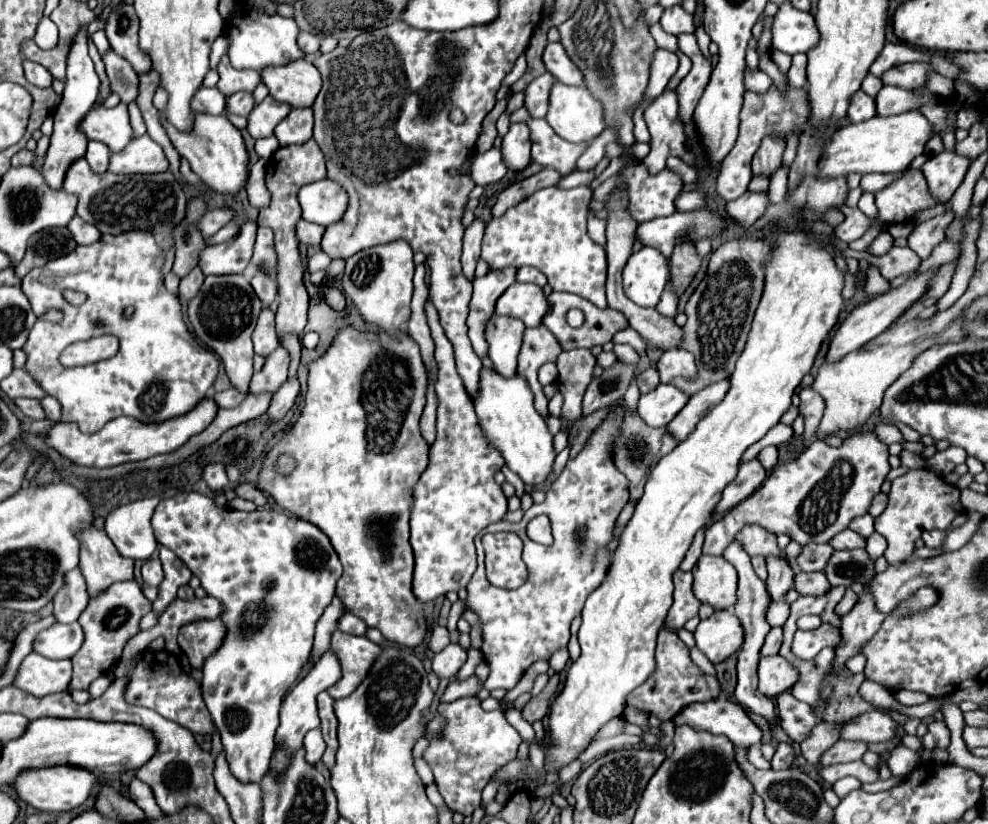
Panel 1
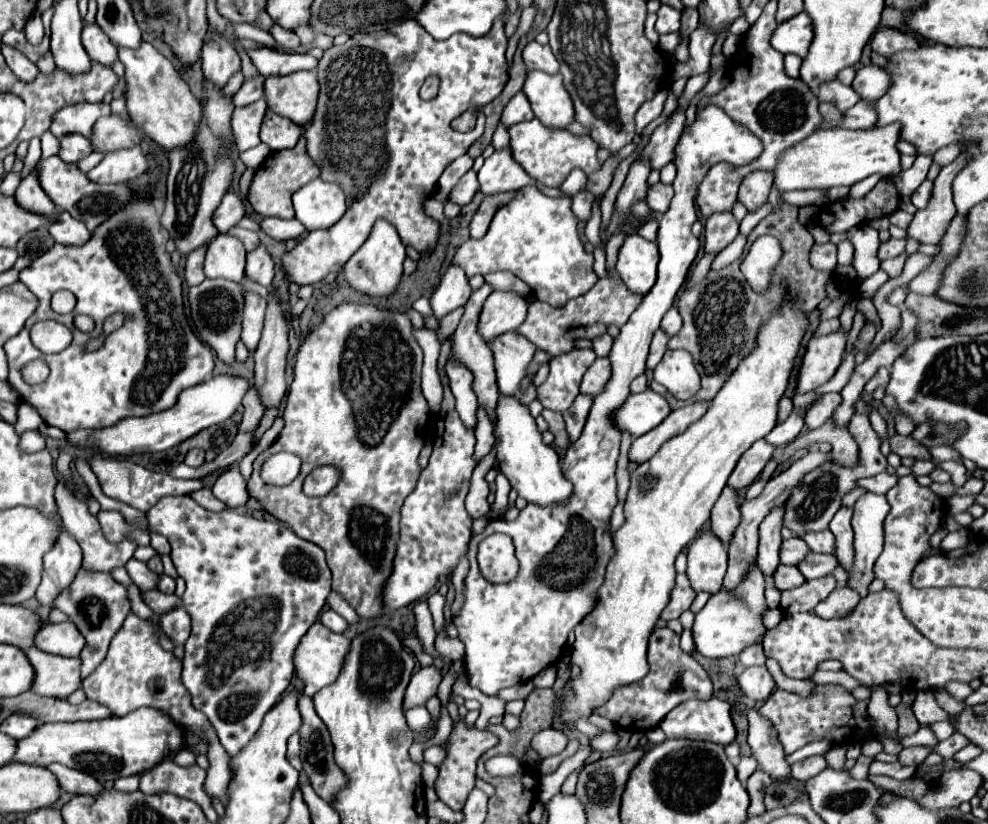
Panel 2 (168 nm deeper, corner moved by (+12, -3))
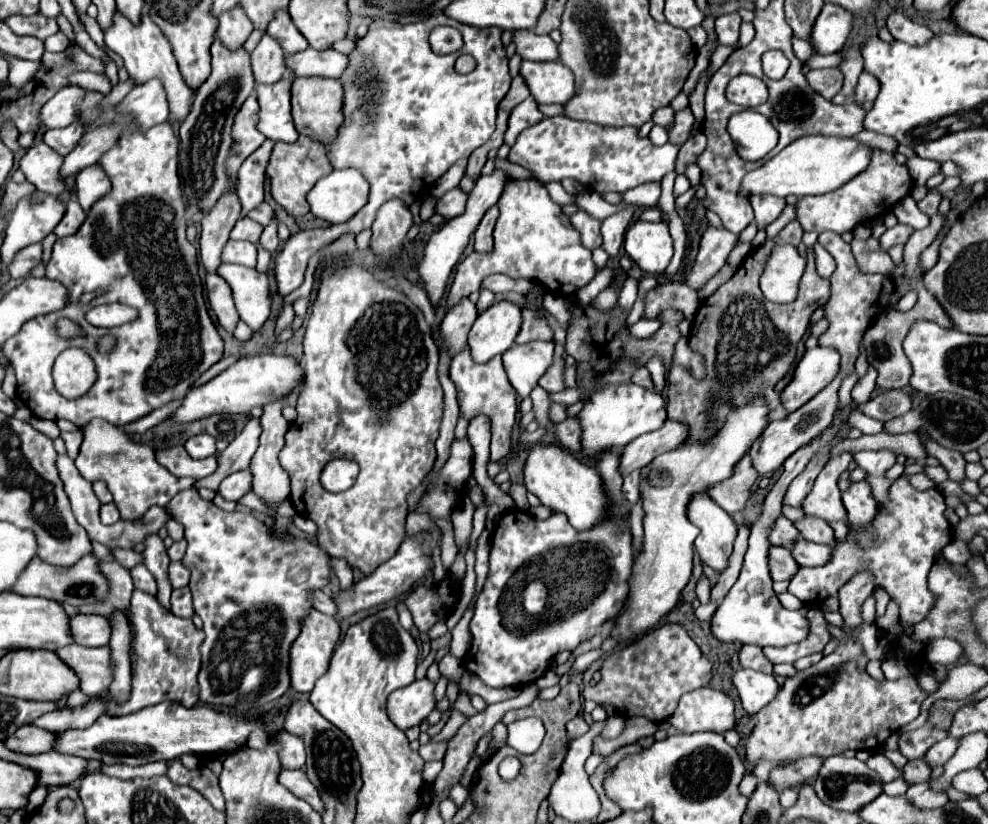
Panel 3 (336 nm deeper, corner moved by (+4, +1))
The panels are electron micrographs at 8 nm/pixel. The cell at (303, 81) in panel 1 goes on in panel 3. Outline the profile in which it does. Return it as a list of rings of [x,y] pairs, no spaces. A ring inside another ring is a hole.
[[[296,78],[292,82],[292,116],[296,130],[328,146],[342,124],[342,84],[332,78]]]

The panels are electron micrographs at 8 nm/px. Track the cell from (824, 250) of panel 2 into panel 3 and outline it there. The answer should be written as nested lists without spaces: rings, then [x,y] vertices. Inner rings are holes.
[[[818,242],[814,244],[814,256],[816,256],[816,270],[818,270],[818,274],[828,278],[828,276],[834,272],[834,268],[836,268],[834,258],[832,258],[832,256],[824,250],[824,246],[820,246]]]

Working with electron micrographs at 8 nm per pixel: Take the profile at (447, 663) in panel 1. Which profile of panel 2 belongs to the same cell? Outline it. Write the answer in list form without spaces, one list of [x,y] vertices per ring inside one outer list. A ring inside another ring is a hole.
[[[434,666],[420,668],[418,672],[414,672],[412,680],[410,680],[408,688],[406,688],[404,706],[402,708],[408,710],[408,708],[414,708],[414,706],[426,704],[428,698],[436,696],[440,682],[442,682],[442,672],[436,670]]]

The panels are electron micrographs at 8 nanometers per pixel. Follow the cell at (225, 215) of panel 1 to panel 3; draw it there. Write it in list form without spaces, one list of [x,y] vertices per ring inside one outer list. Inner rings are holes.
[[[266,140],[256,152],[252,152],[238,170],[238,184],[236,194],[242,206],[240,216],[244,218],[250,210],[260,206],[264,202],[264,170],[270,158],[270,152],[274,148],[274,140]]]

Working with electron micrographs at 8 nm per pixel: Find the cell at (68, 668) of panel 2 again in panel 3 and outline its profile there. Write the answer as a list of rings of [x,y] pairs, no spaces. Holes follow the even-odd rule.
[[[76,644],[62,646],[56,650],[58,658],[70,666],[80,684],[78,690],[90,696],[98,696],[100,692],[108,690],[112,682],[112,672],[110,672],[110,648],[84,648]]]

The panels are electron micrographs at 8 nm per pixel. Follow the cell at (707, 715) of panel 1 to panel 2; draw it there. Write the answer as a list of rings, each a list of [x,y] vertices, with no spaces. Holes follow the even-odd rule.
[[[720,698],[688,700],[660,724],[666,738],[706,740],[716,744],[730,744],[736,738],[736,728],[730,718],[730,704]]]

